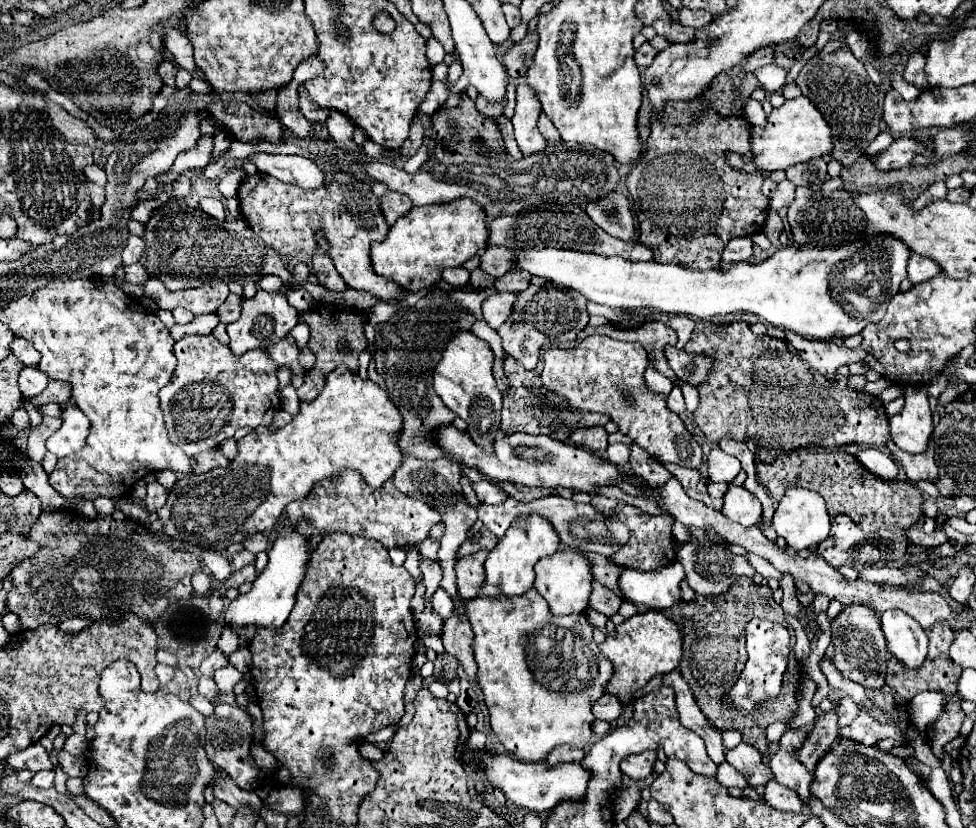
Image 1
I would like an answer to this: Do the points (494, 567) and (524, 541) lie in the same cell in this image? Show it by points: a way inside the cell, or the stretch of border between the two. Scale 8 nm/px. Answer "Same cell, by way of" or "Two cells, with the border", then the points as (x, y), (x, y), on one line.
Same cell, by way of (521, 540)

